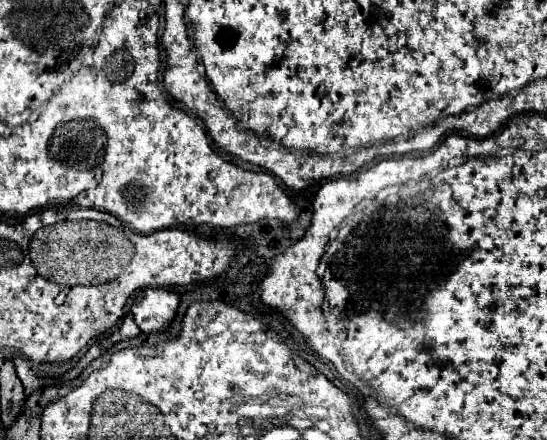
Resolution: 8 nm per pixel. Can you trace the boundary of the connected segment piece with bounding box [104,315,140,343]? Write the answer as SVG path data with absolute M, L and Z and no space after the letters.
M126 315L124 321L122 321L122 327L119 327L114 335L111 333L110 336L108 335L104 339L110 337L112 343L118 343L118 341L130 340L134 339L134 337L138 337L138 335L140 335L140 329L136 327L136 323L130 323L130 321L132 321L132 315Z

